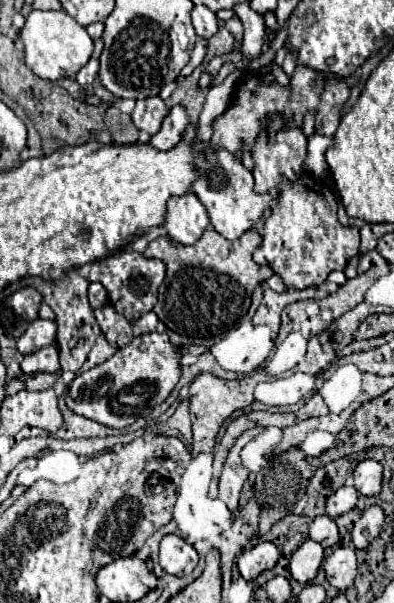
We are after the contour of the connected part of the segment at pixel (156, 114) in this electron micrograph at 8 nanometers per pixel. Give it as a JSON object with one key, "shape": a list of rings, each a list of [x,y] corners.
{"shape":[[[154,96],[154,98],[136,102],[136,108],[132,112],[132,122],[138,130],[152,136],[160,130],[160,122],[164,120],[166,114],[168,114],[168,108],[166,108],[164,100],[160,96]]]}

